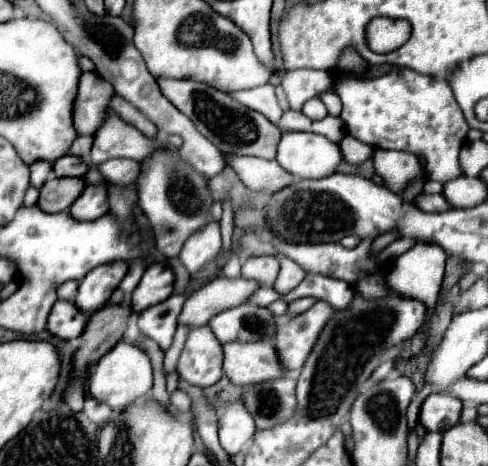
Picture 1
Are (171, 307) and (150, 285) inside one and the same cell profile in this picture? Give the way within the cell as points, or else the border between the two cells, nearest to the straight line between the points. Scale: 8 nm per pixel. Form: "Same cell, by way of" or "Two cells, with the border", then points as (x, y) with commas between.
Two cells, with the border (136, 318), (145, 309), (153, 308), (157, 303), (161, 303), (161, 301), (164, 301), (174, 293)

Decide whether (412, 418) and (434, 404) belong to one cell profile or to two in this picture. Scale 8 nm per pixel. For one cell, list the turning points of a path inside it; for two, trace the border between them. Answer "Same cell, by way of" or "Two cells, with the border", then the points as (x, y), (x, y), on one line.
Two cells, with the border (419, 421), (419, 411), (421, 410), (421, 405), (423, 405), (423, 401), (425, 401), (425, 399), (427, 399), (427, 397), (433, 392)

